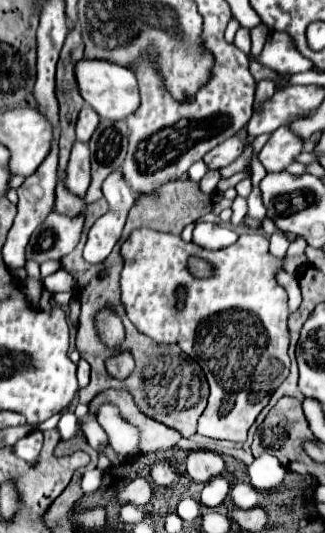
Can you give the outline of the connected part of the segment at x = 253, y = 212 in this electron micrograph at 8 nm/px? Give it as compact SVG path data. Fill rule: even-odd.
M252 188L250 196L248 196L248 216L266 218L266 208L262 206L262 198L260 198L260 190L258 188Z

